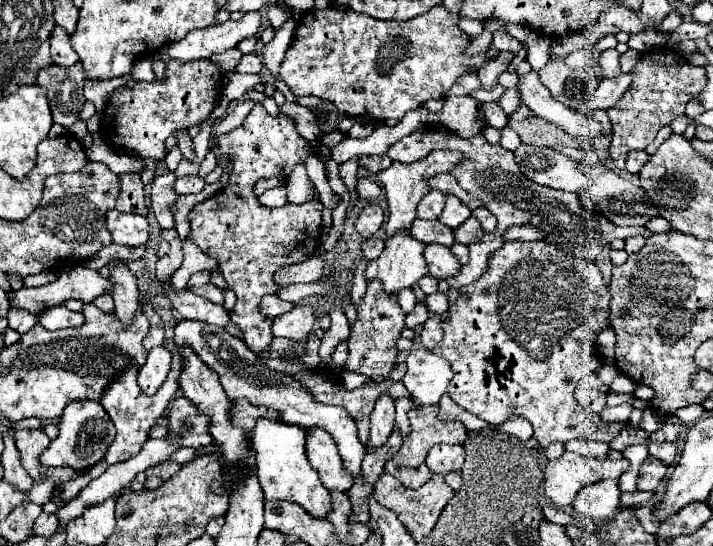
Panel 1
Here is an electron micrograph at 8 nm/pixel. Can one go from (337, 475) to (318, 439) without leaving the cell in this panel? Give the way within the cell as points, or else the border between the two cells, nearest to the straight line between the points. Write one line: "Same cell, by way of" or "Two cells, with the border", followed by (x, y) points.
Same cell, by way of (330, 469)

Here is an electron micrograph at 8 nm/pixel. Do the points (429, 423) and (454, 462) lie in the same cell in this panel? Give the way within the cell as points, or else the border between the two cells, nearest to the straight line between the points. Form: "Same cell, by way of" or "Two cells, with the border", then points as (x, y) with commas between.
Two cells, with the border (425, 464), (425, 460), (427, 459), (428, 453), (432, 450), (432, 447), (439, 446), (439, 444), (463, 445)

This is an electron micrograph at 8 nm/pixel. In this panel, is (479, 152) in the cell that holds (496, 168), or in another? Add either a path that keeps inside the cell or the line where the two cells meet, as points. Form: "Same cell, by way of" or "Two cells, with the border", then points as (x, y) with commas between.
Same cell, by way of (489, 164)

